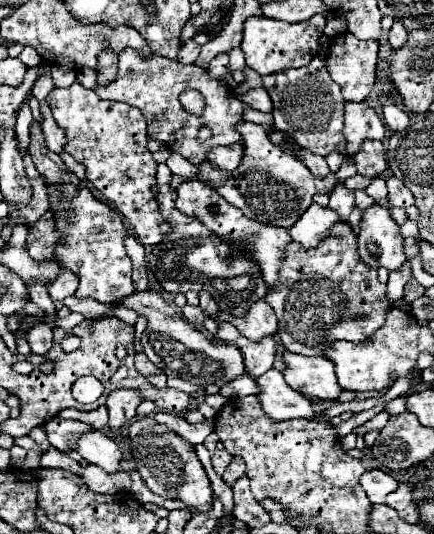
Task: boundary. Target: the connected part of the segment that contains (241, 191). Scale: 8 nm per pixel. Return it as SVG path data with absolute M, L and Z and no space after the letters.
M241 121L235 127L241 133L241 145L243 145L243 159L237 169L231 171L229 179L221 185L213 185L213 189L233 207L241 209L245 217L275 225L275 227L291 227L299 215L311 205L311 199L315 193L329 193L335 185L333 179L329 181L319 179L311 175L311 171L303 165L301 159L287 153L283 147L269 141L267 131L263 127L257 127L253 123Z

